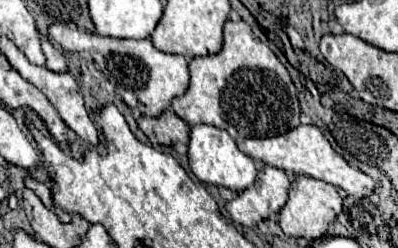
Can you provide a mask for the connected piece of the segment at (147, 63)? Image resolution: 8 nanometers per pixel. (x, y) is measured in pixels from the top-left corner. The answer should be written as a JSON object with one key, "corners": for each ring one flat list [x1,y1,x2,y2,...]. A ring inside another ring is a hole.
{"corners":[[55,23,49,27,49,37,57,41,65,51,89,51,97,69,109,77,115,85,121,99,131,107,139,109,143,115,157,117,165,109,171,107,171,99,185,93,189,85,189,71,187,59,183,55,169,55,151,45,149,39,135,41,135,39,115,39,103,37,97,33,79,31,73,23]]}

